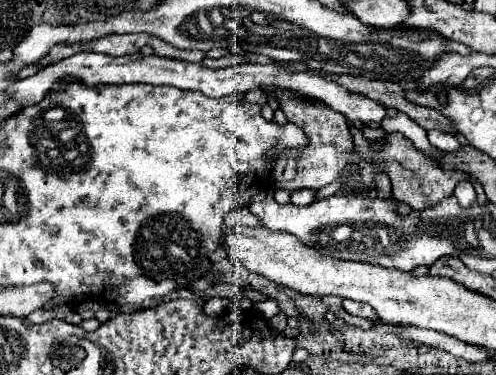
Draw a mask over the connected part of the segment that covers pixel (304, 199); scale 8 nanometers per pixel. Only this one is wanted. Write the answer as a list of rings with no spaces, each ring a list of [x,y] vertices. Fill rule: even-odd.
[[[296,189],[290,193],[290,199],[294,205],[310,205],[316,201],[316,189]]]

